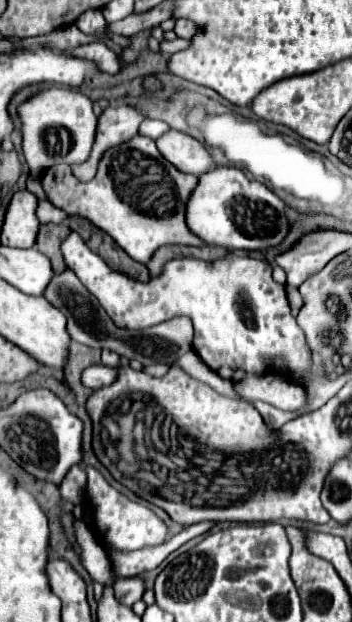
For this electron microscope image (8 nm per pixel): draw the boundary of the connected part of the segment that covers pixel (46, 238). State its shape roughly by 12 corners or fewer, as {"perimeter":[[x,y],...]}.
{"perimeter":[[41,225],[37,249],[53,263],[55,273],[67,269],[61,243],[67,225]]}

